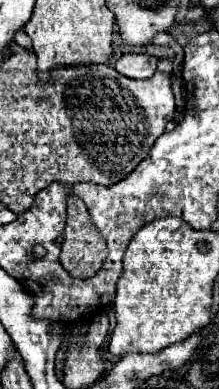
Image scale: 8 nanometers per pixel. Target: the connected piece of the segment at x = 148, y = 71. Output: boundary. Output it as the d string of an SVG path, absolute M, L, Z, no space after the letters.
M124 53L116 61L116 71L130 79L148 79L156 73L158 59L148 53Z

